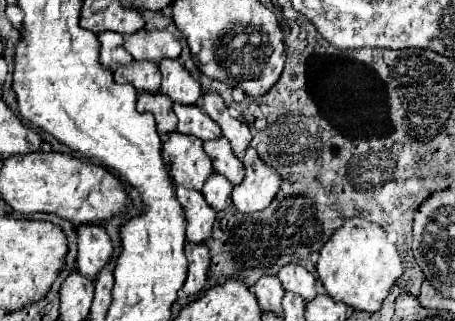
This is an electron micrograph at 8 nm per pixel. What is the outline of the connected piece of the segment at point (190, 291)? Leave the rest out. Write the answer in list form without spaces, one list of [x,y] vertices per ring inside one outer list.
[[[186,244],[186,258],[188,258],[188,278],[182,286],[186,296],[200,294],[206,284],[206,268],[210,264],[210,254],[206,244]]]

